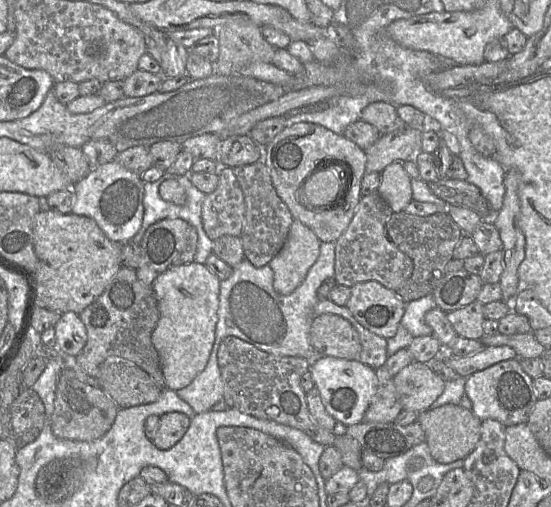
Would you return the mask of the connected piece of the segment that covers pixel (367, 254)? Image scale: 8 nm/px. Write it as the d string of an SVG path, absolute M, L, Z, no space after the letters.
M377 193L361 197L355 214L347 229L335 242L335 274L333 279L339 285L349 288L355 284L376 281L389 290L397 291L413 272L413 262L399 251L386 237L385 226L393 214L387 202Z

